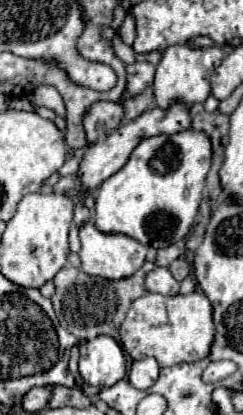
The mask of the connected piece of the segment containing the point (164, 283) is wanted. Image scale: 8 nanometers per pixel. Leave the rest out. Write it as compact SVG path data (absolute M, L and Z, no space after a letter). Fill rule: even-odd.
M155 268L145 278L145 288L163 296L175 296L179 292L179 282L171 276L167 268Z

